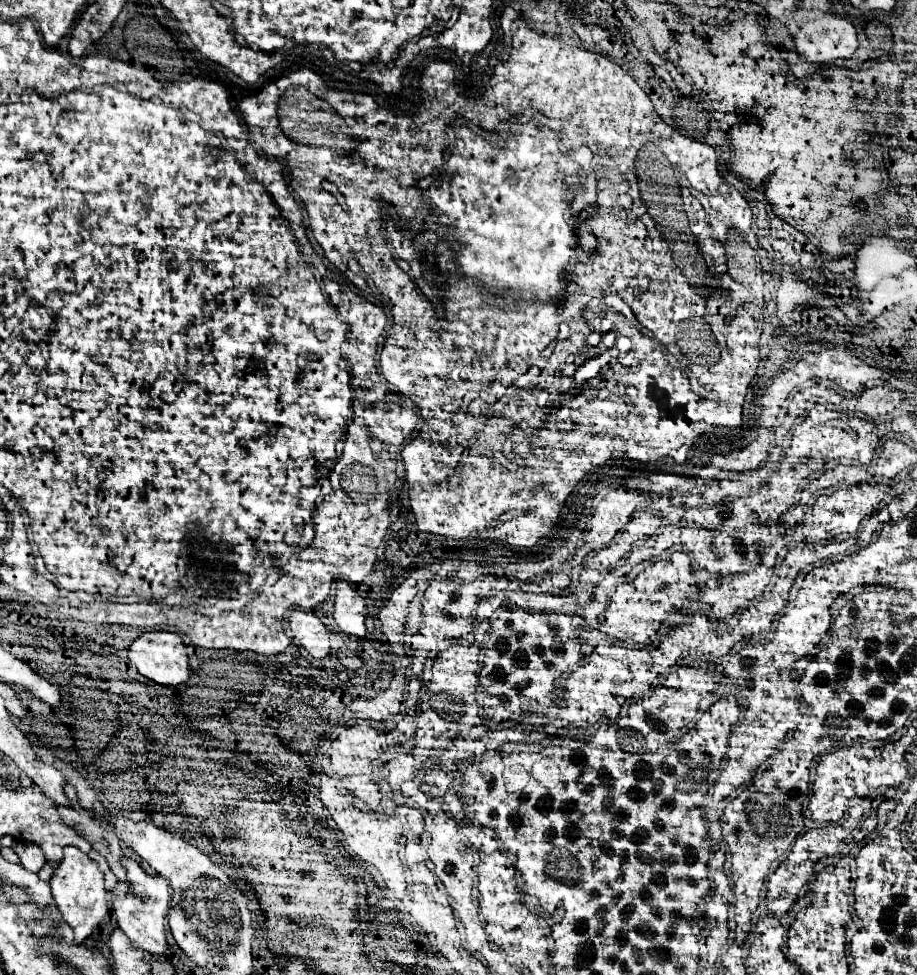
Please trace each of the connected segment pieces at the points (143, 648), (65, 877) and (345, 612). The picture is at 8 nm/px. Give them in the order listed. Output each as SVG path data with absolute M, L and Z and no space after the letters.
M151 631L151 633L143 633L141 637L137 637L131 647L129 647L129 661L137 667L137 671L147 677L149 681L157 683L157 685L169 685L169 687L177 687L189 681L189 657L185 651L185 643L177 633L169 633L169 631Z
M67 847L63 861L53 871L49 885L53 891L53 897L59 905L59 913L69 923L69 927L75 933L75 945L81 945L93 929L109 917L109 905L107 905L107 891L103 887L103 873L99 871L95 861L75 861L75 859L89 859L83 851L77 847Z
M337 581L333 617L335 617L337 627L343 629L343 633L355 635L355 637L365 637L365 633L367 633L365 599L347 581Z

